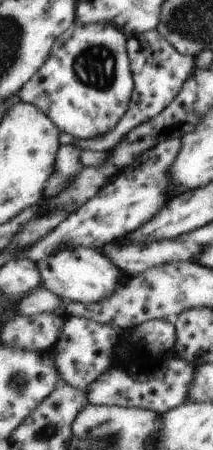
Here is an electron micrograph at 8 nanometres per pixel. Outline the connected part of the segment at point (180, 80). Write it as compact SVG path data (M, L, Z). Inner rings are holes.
M151 30L147 34L136 35L128 39L127 48L135 82L135 91L129 111L124 113L124 117L118 121L118 126L113 131L92 140L76 138L70 133L61 131L60 143L62 146L75 144L82 150L112 152L129 136L130 131L137 130L139 126L161 115L174 102L174 99L177 99L197 69L197 61L194 56L177 51L177 48L173 47L169 40L158 31Z

